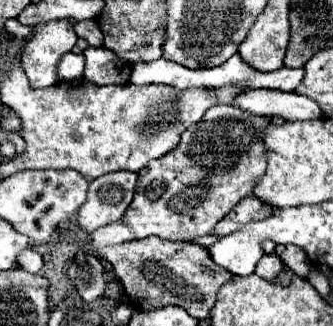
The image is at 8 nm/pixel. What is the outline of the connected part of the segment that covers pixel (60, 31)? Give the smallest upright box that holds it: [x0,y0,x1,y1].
[22,21,76,89]

